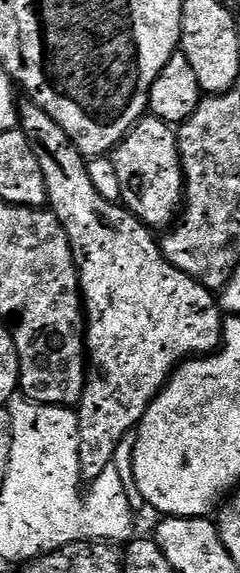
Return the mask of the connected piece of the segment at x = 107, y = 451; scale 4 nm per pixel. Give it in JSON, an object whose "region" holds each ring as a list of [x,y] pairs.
{"region":[[[24,103],[19,109],[19,119],[21,121],[21,131],[25,138],[33,146],[33,154],[37,154],[37,162],[41,162],[41,170],[45,174],[45,186],[47,187],[47,204],[50,211],[54,212],[56,218],[61,222],[65,234],[69,238],[69,246],[73,250],[75,264],[79,268],[79,291],[83,294],[85,305],[85,319],[87,321],[87,381],[82,398],[79,399],[77,411],[79,413],[79,475],[84,481],[93,482],[105,474],[107,468],[112,467],[114,454],[117,453],[117,446],[125,438],[125,434],[136,431],[137,425],[142,421],[143,415],[149,410],[149,406],[159,396],[159,391],[165,387],[171,378],[171,373],[188,358],[196,356],[206,356],[218,349],[223,343],[223,322],[224,313],[221,311],[220,301],[216,293],[205,287],[201,282],[197,282],[189,274],[185,274],[173,266],[163,257],[163,249],[158,239],[154,240],[152,229],[148,228],[143,221],[134,216],[129,209],[123,207],[122,203],[101,198],[97,186],[93,186],[91,175],[87,169],[88,161],[79,153],[77,146],[61,130],[45,110],[41,110],[35,104]]]}

